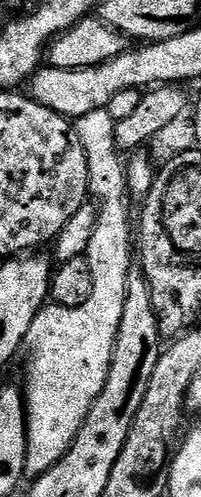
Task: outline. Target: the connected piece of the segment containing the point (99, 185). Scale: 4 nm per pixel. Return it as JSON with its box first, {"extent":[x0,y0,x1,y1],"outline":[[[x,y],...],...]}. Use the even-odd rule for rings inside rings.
{"extent":[22,109,134,479],"outline":[[[107,109],[90,111],[90,115],[75,118],[74,128],[82,147],[86,151],[86,171],[88,172],[88,191],[98,200],[98,223],[94,227],[94,236],[90,239],[90,247],[86,254],[90,263],[90,271],[94,271],[94,295],[82,303],[82,307],[67,309],[61,305],[45,304],[38,311],[34,323],[30,323],[30,331],[22,346],[28,352],[28,362],[24,369],[28,378],[22,384],[24,395],[24,411],[28,423],[28,446],[24,456],[24,477],[35,479],[50,471],[70,451],[86,415],[90,415],[90,407],[102,395],[102,387],[106,387],[106,375],[110,375],[114,343],[118,339],[118,327],[122,323],[122,307],[126,303],[126,279],[128,272],[134,268],[134,229],[128,226],[128,205],[124,197],[129,196],[126,161],[122,150],[116,145],[116,123],[110,119]]]}

